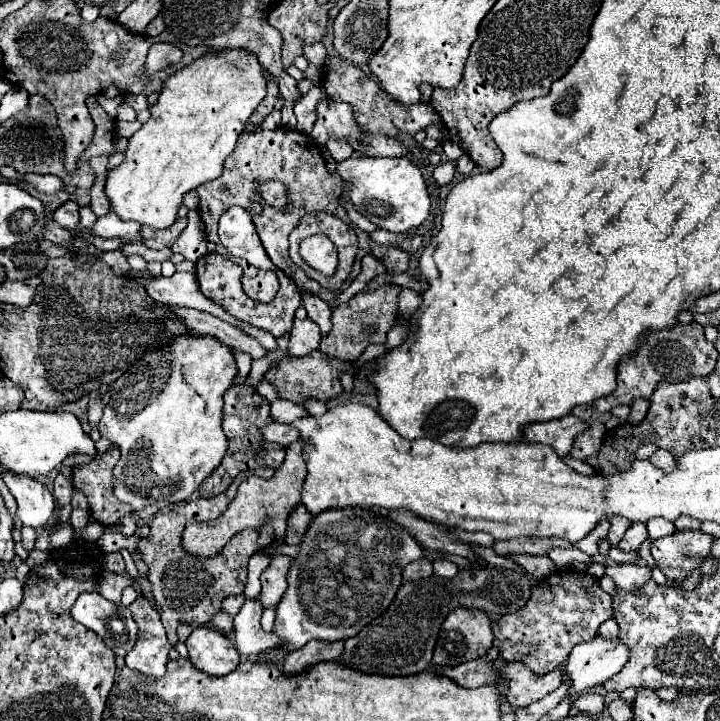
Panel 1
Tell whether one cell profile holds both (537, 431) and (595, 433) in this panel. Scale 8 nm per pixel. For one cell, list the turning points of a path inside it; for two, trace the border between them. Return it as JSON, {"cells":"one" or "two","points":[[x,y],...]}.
{"cells":"two","points":[[569,455],[574,443],[574,438],[576,438],[578,434],[584,432],[584,430],[587,430],[589,428],[589,422]]}

